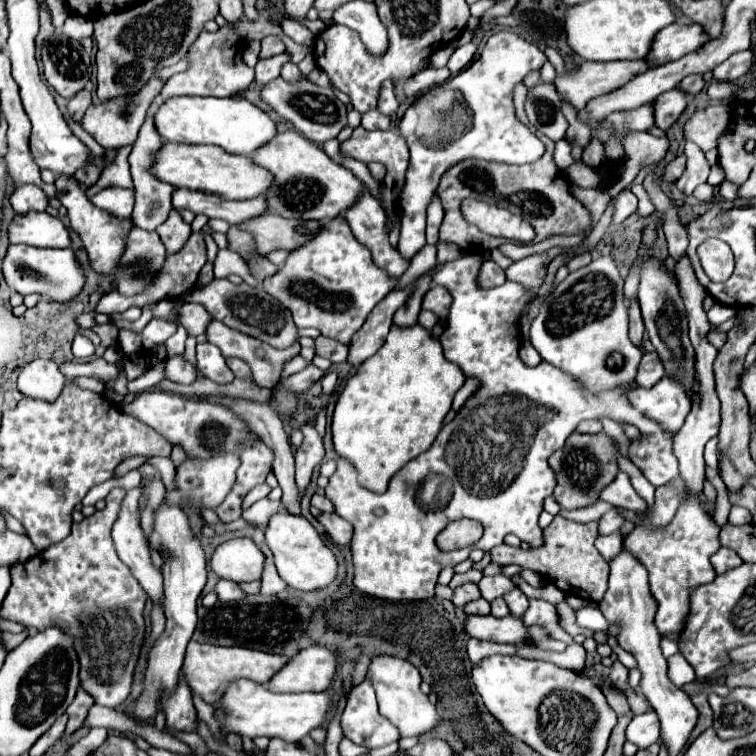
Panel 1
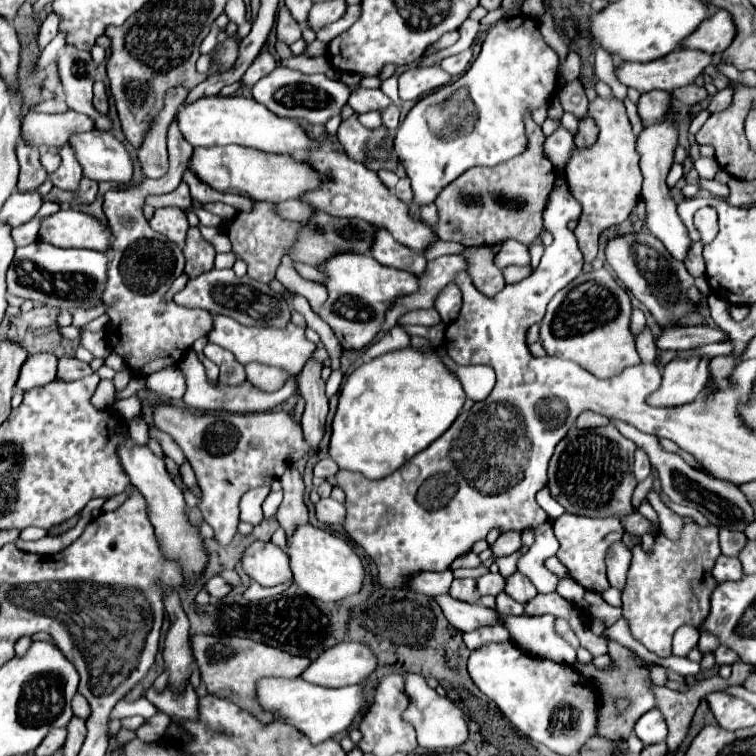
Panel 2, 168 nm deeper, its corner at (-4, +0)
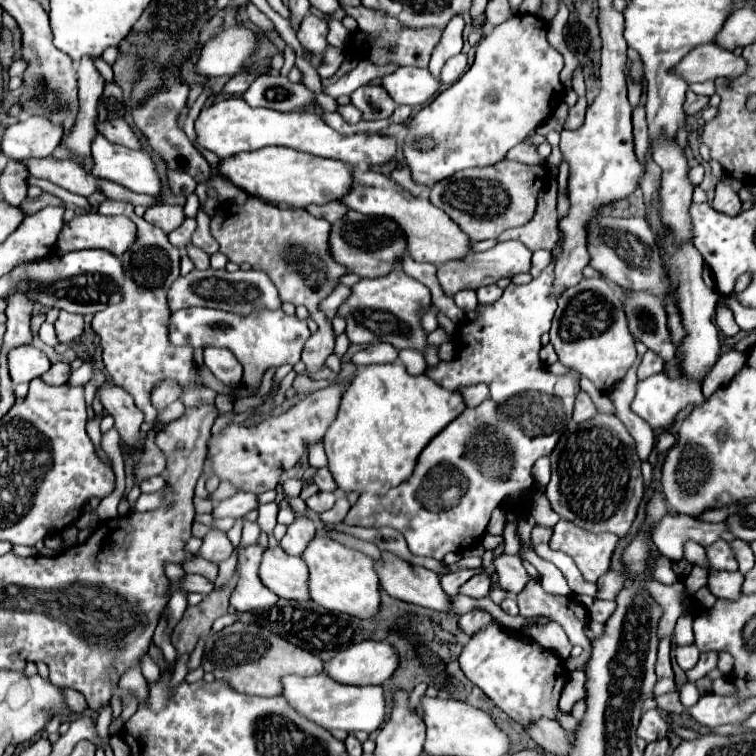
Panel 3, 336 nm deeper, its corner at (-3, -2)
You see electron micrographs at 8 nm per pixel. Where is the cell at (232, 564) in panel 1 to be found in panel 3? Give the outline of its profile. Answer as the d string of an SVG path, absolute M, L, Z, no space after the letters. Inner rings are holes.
M268 547L260 561L260 579L262 583L284 599L306 601L306 575L308 567L302 557L292 557L282 551L282 547Z

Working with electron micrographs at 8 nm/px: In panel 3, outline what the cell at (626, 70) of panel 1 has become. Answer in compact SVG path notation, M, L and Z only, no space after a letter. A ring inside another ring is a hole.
M704 43L694 47L674 67L674 73L692 85L716 77L738 77L744 69L746 61L742 57L736 57L732 51L720 49L714 43Z

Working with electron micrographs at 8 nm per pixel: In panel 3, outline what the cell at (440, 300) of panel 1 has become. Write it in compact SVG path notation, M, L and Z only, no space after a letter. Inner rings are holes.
M472 289L458 291L458 293L454 295L454 303L456 303L460 309L464 309L466 313L468 313L468 311L474 311L476 305L478 305L478 301L476 301L476 293L474 293Z

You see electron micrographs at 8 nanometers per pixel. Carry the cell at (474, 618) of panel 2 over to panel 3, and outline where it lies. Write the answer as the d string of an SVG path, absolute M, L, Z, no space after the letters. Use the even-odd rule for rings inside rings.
M382 553L382 559L376 563L376 573L382 589L394 599L434 611L452 609L450 597L442 591L440 577L424 567L412 567L392 553Z

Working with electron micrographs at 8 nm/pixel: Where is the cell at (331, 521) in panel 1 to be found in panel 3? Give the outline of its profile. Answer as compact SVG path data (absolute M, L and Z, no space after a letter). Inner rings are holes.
M316 493L314 497L310 497L310 499L306 499L306 505L308 505L308 509L312 509L312 511L316 511L316 513L324 513L324 511L328 511L328 509L332 509L332 505L336 503L336 493Z

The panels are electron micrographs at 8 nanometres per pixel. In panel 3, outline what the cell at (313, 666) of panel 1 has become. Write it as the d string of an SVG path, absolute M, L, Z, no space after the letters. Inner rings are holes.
M362 641L324 663L322 673L344 685L382 685L396 667L394 647L384 641Z

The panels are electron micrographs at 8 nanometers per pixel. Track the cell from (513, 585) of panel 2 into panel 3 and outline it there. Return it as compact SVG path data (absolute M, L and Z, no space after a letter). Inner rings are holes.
M500 555L494 559L494 567L500 575L500 587L512 597L516 597L530 581L530 575L526 573L518 555Z

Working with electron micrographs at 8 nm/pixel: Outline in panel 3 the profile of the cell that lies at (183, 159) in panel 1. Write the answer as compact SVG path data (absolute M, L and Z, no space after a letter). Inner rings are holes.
M262 147L258 151L244 151L218 161L218 173L232 185L240 187L252 197L276 203L280 207L306 207L310 203L324 205L340 199L350 191L352 175L350 167L336 159L324 159L290 151L288 147Z

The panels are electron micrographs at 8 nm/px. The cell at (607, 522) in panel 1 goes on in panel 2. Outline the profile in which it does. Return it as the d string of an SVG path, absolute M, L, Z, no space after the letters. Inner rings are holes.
M631 513L629 517L625 517L623 521L623 527L625 527L625 531L627 533L633 533L633 535L637 535L637 537L641 537L641 535L645 535L645 533L651 533L653 531L653 535L657 535L659 533L659 529L653 529L653 525L651 525L651 521L647 521L641 513Z

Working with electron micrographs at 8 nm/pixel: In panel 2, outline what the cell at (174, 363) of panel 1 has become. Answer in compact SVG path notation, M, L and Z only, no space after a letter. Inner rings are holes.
M179 367L161 369L145 379L145 389L153 395L169 401L179 401L185 393L185 379Z

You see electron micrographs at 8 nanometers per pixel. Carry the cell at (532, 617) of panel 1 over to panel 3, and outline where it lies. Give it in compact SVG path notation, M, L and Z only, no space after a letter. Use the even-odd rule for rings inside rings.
M530 579L522 595L518 595L518 607L522 617L550 617L566 631L572 645L580 645L584 651L592 649L592 641L584 633L588 625L588 609L576 599L550 595L542 589L540 583Z

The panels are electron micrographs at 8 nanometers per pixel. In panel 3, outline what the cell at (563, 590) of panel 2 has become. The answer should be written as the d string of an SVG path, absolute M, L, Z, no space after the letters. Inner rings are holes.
M532 549L522 551L522 555L524 555L524 559L528 559L542 573L542 587L544 587L544 591L548 591L552 595L562 595L562 597L568 597L572 593L570 587L568 587L566 577L550 561L540 559Z

